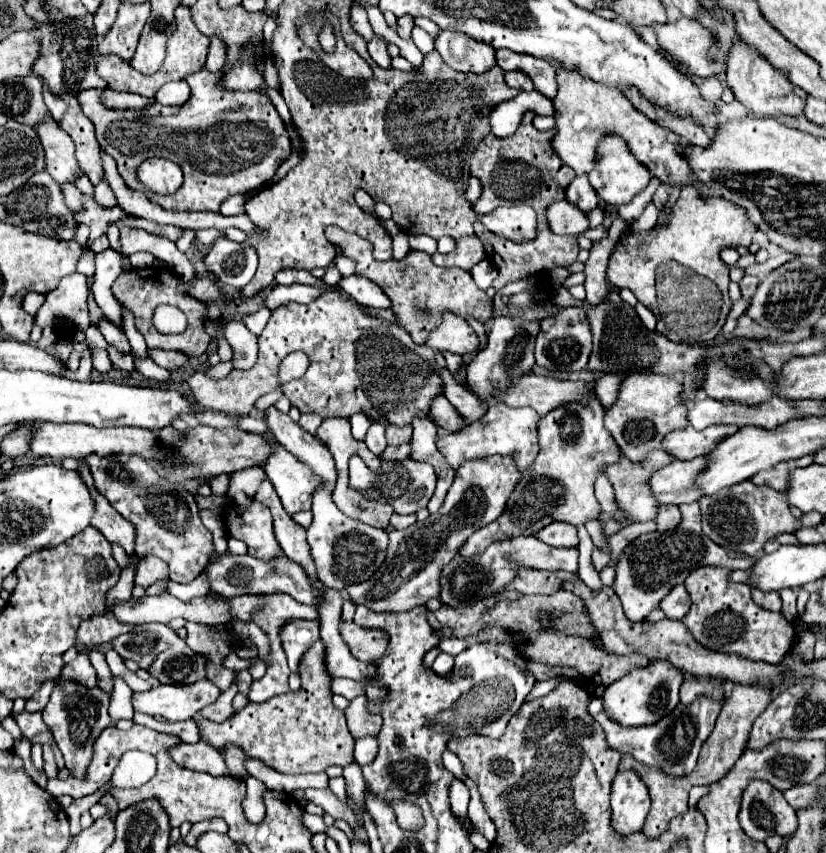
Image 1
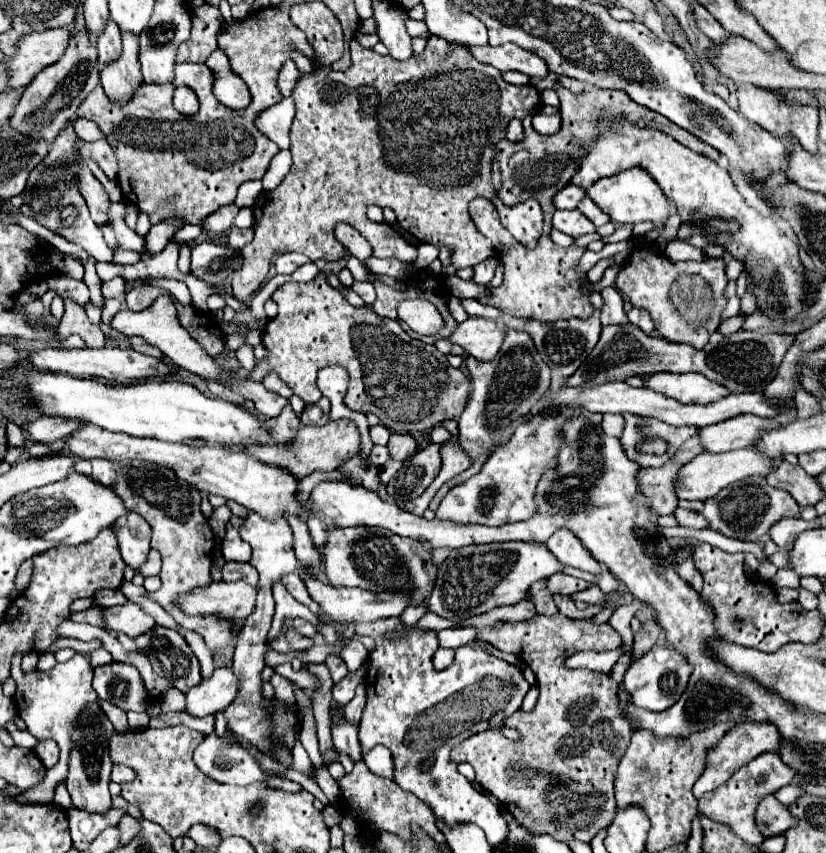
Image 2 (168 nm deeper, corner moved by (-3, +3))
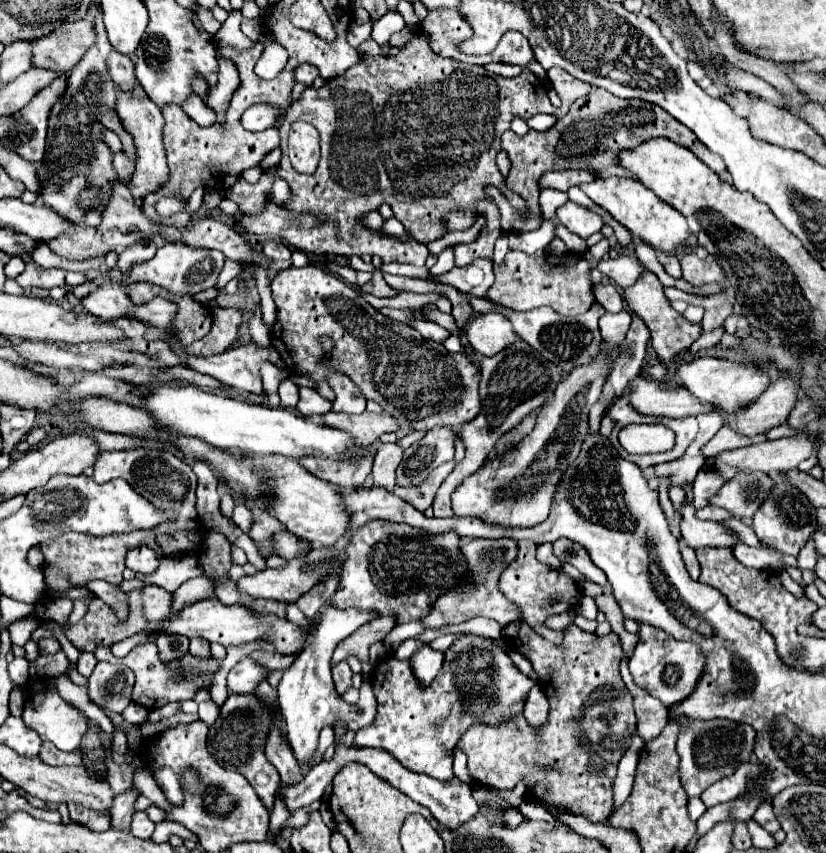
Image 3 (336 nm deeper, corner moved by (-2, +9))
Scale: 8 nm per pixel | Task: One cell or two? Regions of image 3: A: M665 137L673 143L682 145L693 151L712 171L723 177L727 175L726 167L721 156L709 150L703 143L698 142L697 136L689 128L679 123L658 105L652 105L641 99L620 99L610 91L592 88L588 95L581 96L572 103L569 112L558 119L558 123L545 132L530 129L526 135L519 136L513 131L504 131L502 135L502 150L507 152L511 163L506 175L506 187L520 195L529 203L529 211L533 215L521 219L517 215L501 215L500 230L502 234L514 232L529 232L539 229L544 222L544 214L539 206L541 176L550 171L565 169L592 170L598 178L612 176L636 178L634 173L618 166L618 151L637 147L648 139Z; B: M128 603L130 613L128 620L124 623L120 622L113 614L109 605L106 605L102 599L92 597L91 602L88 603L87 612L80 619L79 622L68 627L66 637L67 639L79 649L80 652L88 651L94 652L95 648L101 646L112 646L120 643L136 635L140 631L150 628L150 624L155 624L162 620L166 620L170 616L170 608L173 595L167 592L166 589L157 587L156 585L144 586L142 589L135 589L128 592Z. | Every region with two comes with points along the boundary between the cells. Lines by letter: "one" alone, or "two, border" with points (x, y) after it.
A: one
B: two, border (142, 589), (140, 592), (141, 614), (149, 624)

